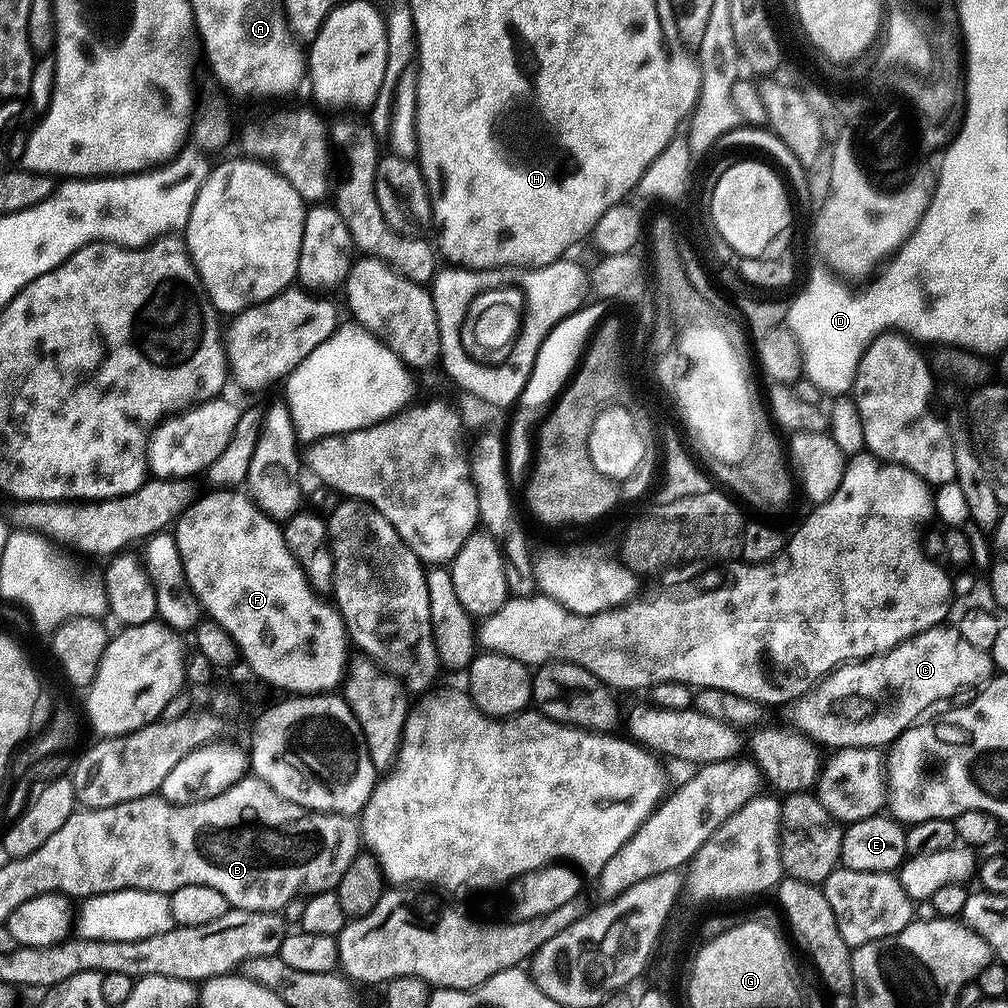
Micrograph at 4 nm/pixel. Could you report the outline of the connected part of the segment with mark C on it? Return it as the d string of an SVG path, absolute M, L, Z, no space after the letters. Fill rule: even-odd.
M937 626L919 632L909 640L903 640L897 648L883 653L879 658L869 658L842 664L833 668L819 684L814 684L791 705L791 727L817 745L829 744L829 749L838 748L880 748L891 745L907 728L921 719L920 712L931 704L960 692L963 688L975 689L993 679L994 665L989 653L978 650L962 638L954 626Z

